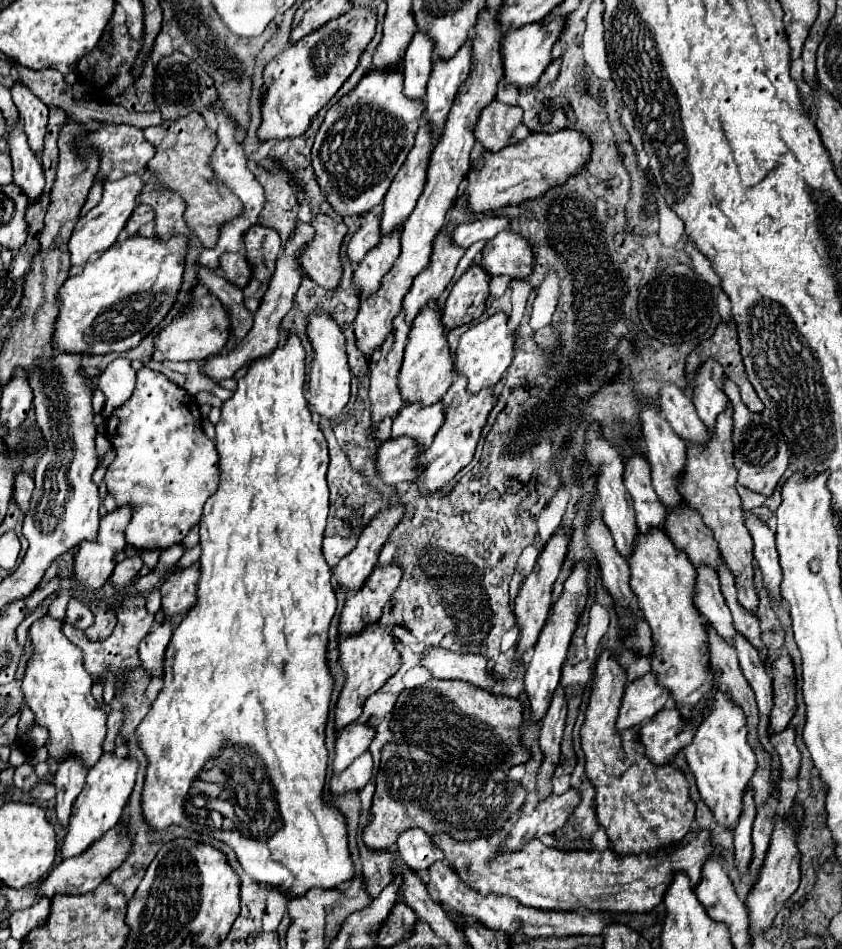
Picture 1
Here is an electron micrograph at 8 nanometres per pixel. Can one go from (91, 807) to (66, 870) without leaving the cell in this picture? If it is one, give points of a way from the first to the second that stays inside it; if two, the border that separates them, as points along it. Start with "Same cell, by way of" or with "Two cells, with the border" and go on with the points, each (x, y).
Two cells, with the border (64, 860), (82, 855), (99, 841), (105, 833), (108, 833), (120, 823)

